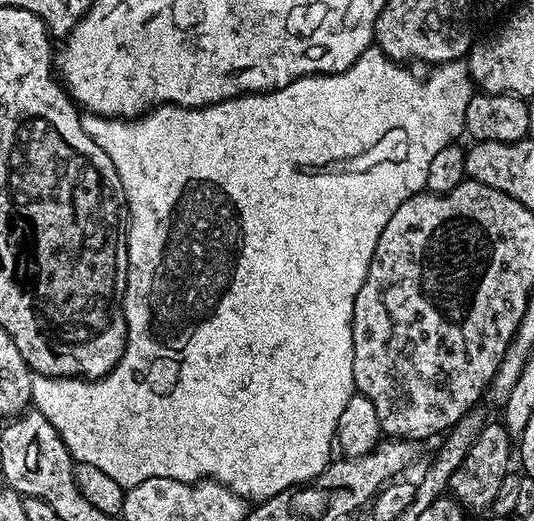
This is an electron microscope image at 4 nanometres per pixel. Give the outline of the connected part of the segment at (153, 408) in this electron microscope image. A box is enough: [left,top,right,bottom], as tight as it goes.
[31,46,473,502]

